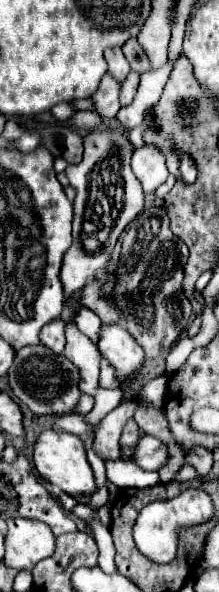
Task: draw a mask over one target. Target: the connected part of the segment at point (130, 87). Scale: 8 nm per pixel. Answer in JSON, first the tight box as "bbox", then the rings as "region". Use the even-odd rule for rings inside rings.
{"bbox":[120,71,138,105],"region":[[[130,71],[126,81],[122,83],[120,87],[120,105],[130,105],[130,101],[134,99],[134,93],[136,93],[136,87],[138,87],[138,73]]]}

